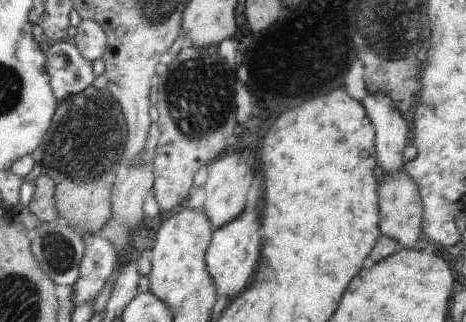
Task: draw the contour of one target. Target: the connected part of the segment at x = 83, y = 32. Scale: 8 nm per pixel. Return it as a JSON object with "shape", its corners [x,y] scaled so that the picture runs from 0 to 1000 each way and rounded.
{"shape":[[[176,59],[155,130],[172,155],[174,174],[182,186],[204,193],[219,180],[225,161],[227,106],[210,68]]]}

